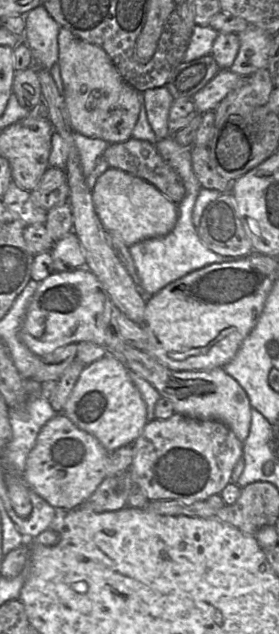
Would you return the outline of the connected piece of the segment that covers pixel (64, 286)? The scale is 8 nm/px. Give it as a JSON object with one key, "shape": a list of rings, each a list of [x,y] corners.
{"shape":[[[80,268],[72,272],[55,272],[39,283],[22,321],[20,339],[31,352],[39,357],[51,354],[69,344],[95,343],[106,350],[106,355],[116,358],[148,381],[162,397],[170,399],[176,413],[197,419],[218,420],[227,425],[244,444],[251,426],[251,405],[248,395],[239,383],[221,367],[204,371],[173,371],[167,368],[147,352],[129,345],[112,329],[114,308],[118,310],[103,284],[88,268]]]}

